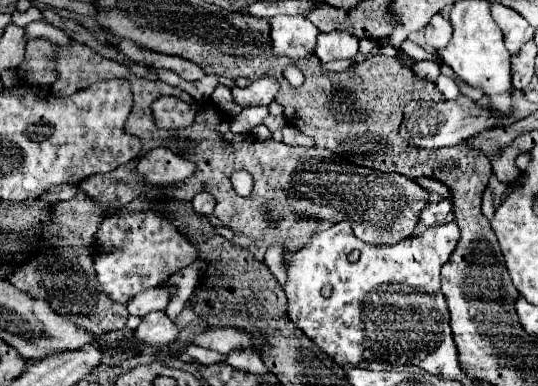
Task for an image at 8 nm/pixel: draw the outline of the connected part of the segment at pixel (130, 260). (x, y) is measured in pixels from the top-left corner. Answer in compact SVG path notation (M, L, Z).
M146 198L130 202L120 214L108 216L96 232L96 238L104 248L96 254L94 260L98 282L112 300L122 304L126 304L142 290L160 286L172 274L190 266L198 258L196 246L186 242L186 238L176 232L176 228L170 226L166 218L146 210L150 202L152 200Z

